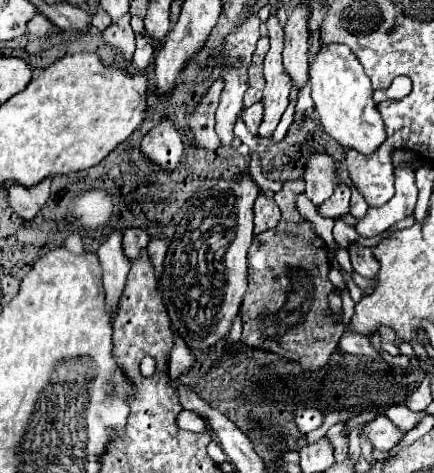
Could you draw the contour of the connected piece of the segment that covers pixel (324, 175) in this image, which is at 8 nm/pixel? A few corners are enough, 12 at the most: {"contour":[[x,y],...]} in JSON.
{"contour":[[328,154],[310,156],[306,196],[316,206],[340,184]]}

